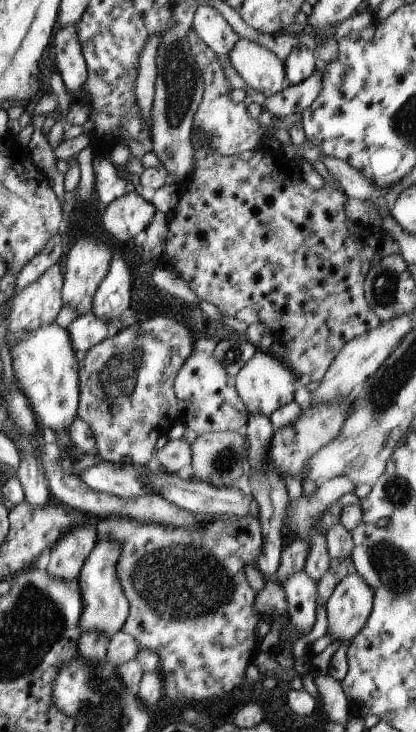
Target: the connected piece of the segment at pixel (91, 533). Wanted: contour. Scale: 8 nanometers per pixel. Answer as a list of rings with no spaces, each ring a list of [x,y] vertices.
[[[90,522],[74,526],[50,550],[48,574],[53,579],[79,580],[80,571],[96,542],[96,526]]]

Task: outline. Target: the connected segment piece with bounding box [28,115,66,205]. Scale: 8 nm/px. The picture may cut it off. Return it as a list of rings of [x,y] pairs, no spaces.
[[[34,115],[35,131],[29,140],[28,148],[32,156],[34,166],[39,168],[51,182],[54,192],[61,205],[64,202],[64,173],[56,168],[57,159],[54,150],[48,143],[47,135],[42,129],[42,124],[46,120],[46,115]]]

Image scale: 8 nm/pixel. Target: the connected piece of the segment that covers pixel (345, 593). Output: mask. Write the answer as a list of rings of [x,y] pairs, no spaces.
[[[350,574],[326,601],[328,630],[335,641],[349,642],[364,628],[372,612],[374,591],[360,574]]]

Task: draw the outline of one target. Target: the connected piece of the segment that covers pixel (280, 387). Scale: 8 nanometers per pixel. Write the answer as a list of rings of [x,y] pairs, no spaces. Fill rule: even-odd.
[[[256,348],[256,354],[244,364],[232,378],[235,381],[236,390],[246,406],[249,414],[264,414],[269,417],[278,408],[294,402],[298,377],[289,368],[285,361],[274,357],[268,350]]]

